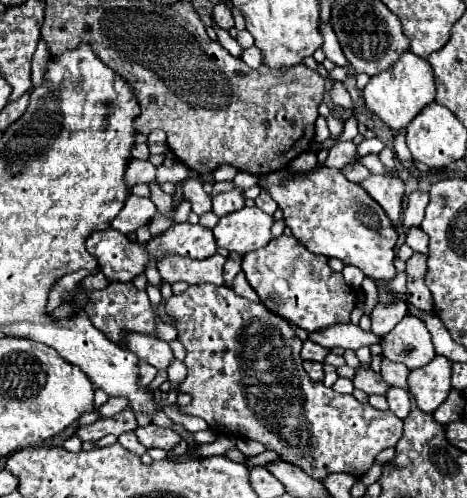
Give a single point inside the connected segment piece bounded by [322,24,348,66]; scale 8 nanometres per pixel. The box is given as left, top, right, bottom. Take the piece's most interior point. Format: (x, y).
(331, 48)

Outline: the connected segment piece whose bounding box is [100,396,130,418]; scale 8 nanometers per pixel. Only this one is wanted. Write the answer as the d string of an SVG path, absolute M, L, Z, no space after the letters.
M116 396L116 398L110 398L102 408L100 408L100 412L102 412L102 416L106 418L106 416L114 416L114 414L118 414L118 412L122 412L122 410L126 410L128 408L128 400L126 398L122 398L122 396Z

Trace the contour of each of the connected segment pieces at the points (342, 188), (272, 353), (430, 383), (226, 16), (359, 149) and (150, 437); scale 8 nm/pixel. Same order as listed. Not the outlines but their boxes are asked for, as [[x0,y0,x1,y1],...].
[[260,168,396,282],[166,284,402,482],[408,356,450,414],[214,4,234,30],[356,136,384,160],[134,424,182,450]]

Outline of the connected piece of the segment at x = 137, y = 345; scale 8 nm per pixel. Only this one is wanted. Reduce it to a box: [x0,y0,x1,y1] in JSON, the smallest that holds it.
[126,334,174,370]

